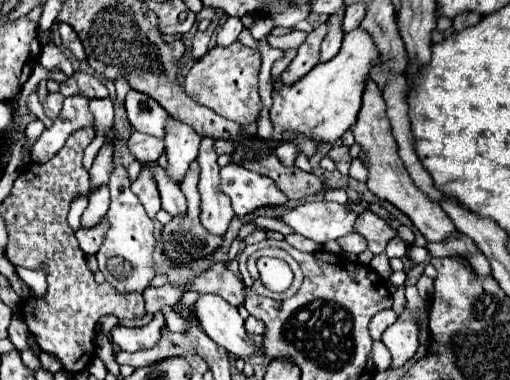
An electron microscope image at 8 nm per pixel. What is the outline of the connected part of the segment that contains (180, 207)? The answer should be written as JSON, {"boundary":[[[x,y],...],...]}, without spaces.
{"boundary":[[[143,162],[143,168],[153,170],[153,176],[155,176],[159,194],[161,194],[163,210],[167,210],[171,216],[185,214],[185,210],[187,210],[185,196],[183,196],[179,184],[175,184],[173,180],[169,180],[169,176],[165,174],[165,168],[159,166],[159,162]]]}

